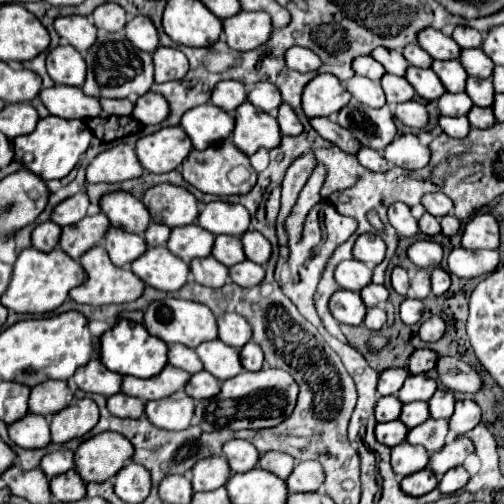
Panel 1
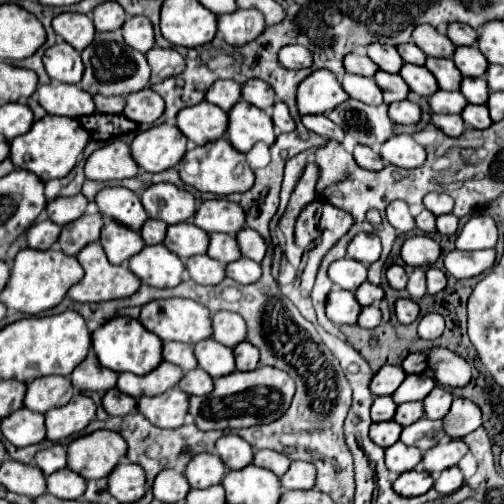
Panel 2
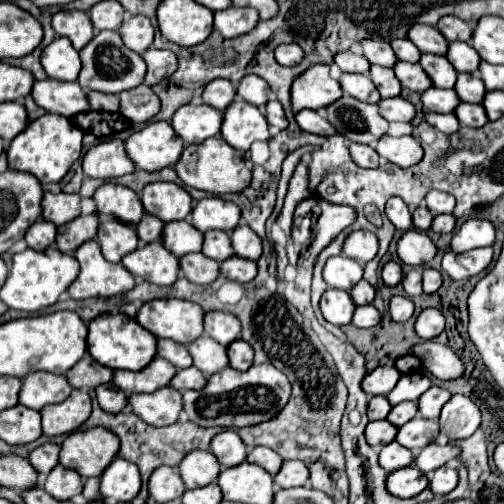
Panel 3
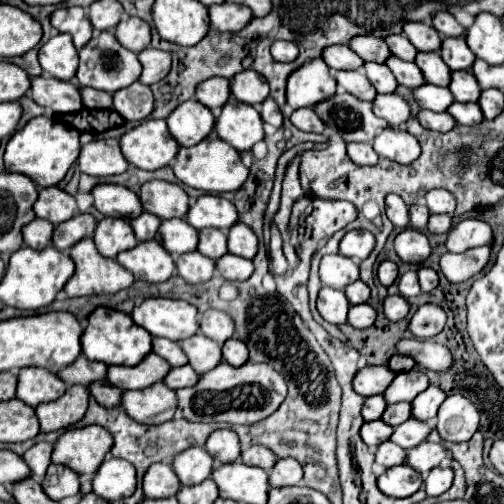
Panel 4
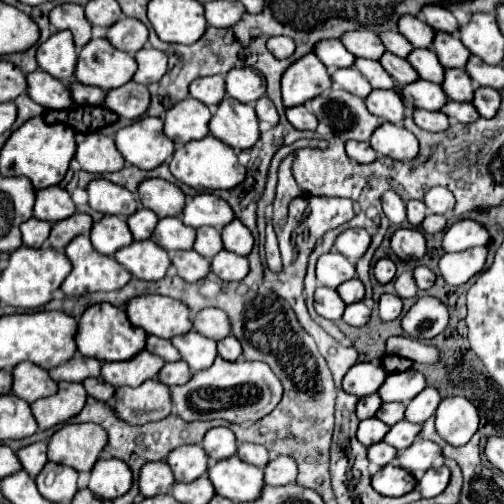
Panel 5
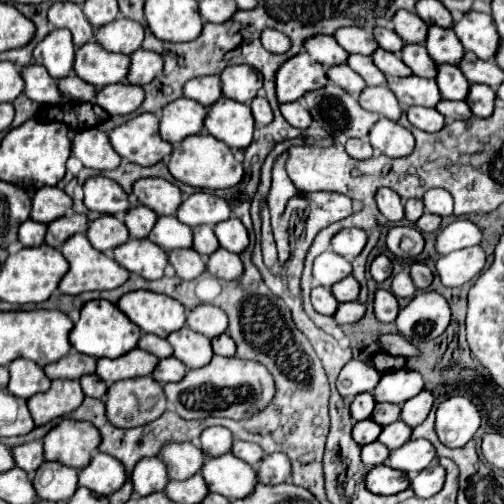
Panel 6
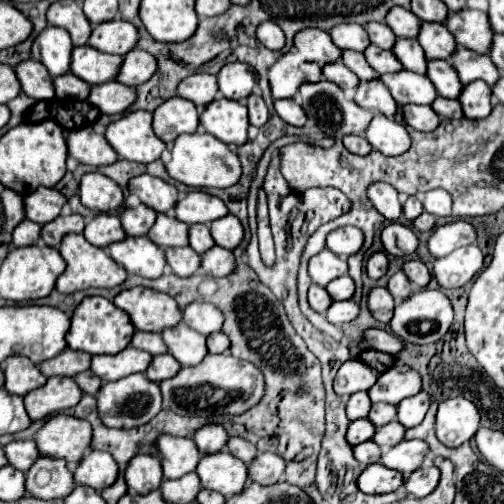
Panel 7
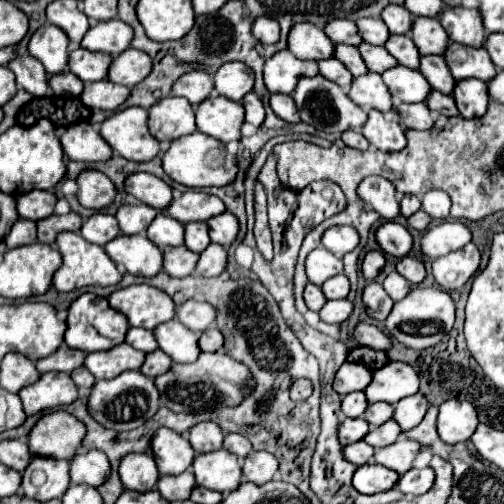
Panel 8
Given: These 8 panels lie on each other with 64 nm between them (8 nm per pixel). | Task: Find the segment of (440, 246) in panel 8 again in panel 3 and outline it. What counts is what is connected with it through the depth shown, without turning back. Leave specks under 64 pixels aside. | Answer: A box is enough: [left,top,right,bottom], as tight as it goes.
[450,220,494,252]

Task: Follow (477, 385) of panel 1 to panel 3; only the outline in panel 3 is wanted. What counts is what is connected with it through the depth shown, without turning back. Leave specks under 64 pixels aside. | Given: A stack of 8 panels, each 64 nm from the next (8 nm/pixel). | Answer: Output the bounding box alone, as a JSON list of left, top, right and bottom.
[410,342,462,380]

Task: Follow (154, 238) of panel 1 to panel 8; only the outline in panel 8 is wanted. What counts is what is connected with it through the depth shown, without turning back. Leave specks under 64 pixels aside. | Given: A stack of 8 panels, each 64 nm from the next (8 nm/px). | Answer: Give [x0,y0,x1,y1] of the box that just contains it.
[116,204,158,234]

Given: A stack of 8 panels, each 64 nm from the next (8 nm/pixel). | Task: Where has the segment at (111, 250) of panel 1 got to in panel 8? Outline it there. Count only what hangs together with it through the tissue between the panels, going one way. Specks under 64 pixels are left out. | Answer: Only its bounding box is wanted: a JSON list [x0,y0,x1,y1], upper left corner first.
[80,212,120,246]

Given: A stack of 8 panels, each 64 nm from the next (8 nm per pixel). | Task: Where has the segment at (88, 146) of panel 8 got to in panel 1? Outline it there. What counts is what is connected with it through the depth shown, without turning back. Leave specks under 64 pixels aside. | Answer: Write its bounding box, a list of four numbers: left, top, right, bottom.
[86,142,144,182]

